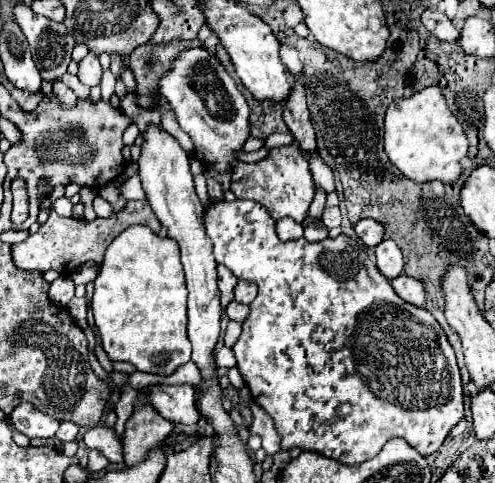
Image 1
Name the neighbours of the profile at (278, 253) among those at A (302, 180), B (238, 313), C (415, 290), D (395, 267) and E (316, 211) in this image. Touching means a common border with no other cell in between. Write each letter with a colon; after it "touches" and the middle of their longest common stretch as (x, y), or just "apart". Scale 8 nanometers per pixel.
A: touches (260, 203)
B: touches (248, 314)
C: touches (402, 298)
D: touches (379, 269)
E: apart

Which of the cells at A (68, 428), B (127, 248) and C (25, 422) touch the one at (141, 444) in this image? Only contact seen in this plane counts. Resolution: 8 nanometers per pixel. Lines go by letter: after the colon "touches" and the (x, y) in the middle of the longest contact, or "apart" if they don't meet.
A: apart
B: apart
C: apart

